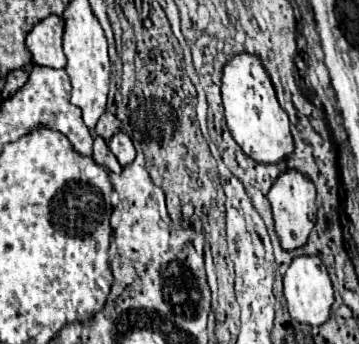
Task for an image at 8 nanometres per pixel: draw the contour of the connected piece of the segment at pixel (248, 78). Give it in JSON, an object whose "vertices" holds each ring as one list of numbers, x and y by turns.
{"vertices":[[236,55,226,67,222,75,222,103,226,111,226,123,234,137,234,141,242,147,242,151,256,159,256,163,272,165,292,157,294,139,292,139,292,123,286,111,280,107,276,99,276,91,272,87,270,77,266,75,262,63,254,55]]}

